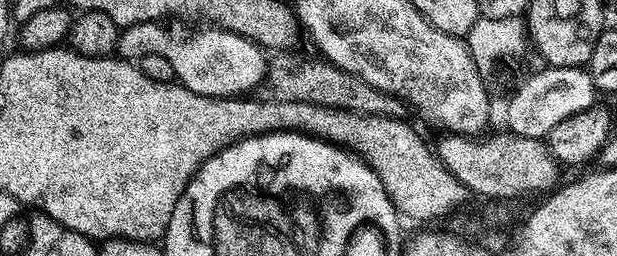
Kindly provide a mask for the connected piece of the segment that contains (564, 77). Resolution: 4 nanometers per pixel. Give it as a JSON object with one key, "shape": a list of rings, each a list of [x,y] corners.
{"shape":[[[552,66],[541,69],[536,71],[531,78],[524,79],[519,84],[518,91],[506,102],[506,111],[503,112],[502,118],[506,121],[505,129],[511,134],[545,139],[552,132],[552,128],[556,128],[556,124],[560,124],[560,120],[595,103],[596,91],[589,73],[585,69],[576,66]]]}

